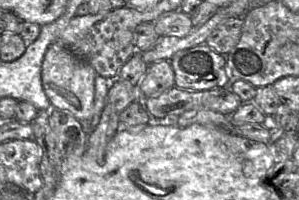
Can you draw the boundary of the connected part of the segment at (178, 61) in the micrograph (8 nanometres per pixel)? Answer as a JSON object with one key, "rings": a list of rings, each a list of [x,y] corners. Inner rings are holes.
{"rings":[[[205,43],[177,52],[169,61],[175,86],[195,91],[228,87],[232,80],[226,56]]]}

